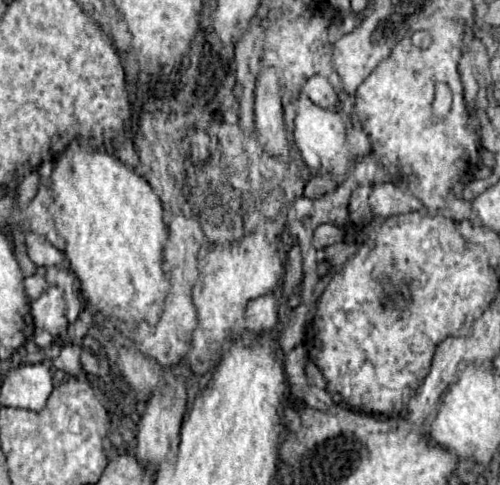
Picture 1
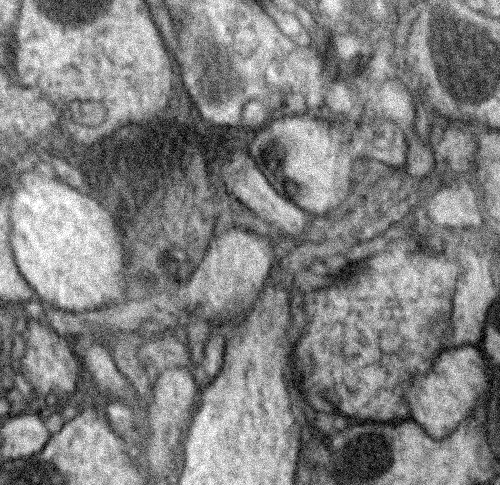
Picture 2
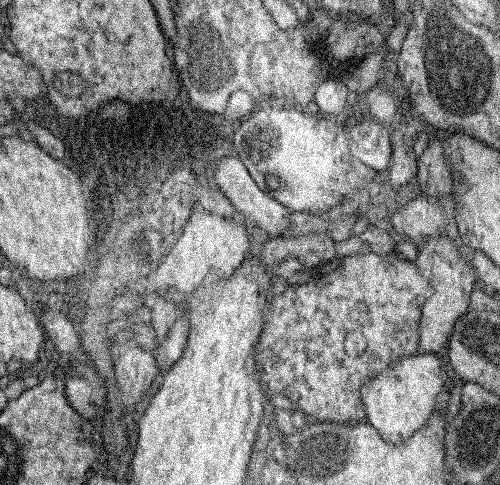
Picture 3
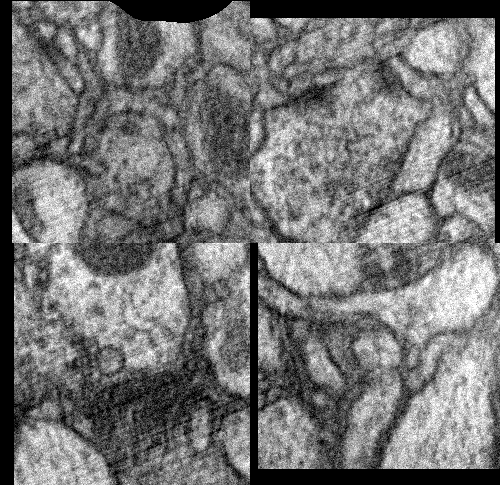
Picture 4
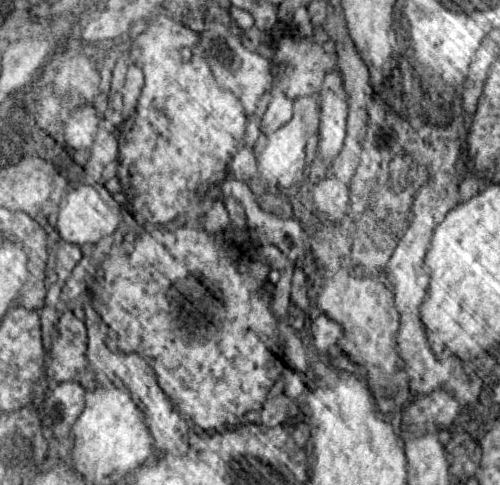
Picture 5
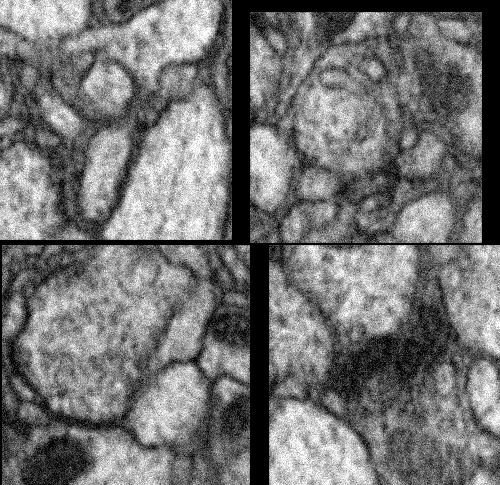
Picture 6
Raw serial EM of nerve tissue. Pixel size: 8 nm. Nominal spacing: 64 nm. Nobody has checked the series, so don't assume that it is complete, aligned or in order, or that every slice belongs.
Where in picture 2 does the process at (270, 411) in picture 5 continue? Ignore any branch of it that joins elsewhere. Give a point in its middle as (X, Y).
(329, 424)

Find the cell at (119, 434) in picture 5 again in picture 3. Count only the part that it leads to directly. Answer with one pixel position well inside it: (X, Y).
(398, 402)

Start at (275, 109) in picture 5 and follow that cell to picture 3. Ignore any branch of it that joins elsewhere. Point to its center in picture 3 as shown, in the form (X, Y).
(240, 104)

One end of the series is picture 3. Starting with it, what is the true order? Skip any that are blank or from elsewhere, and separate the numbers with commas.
3, 2, 4, 6, 1, 5

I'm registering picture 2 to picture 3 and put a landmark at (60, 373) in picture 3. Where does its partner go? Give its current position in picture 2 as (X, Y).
(100, 400)

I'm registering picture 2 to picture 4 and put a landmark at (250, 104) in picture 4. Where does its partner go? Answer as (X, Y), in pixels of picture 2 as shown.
(289, 291)

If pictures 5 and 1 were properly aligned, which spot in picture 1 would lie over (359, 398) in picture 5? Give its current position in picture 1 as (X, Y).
(229, 374)

